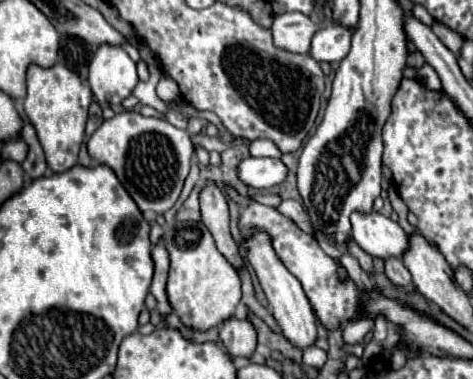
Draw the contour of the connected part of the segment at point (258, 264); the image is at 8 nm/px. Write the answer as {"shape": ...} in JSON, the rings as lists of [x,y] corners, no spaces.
{"shape":[[[254,233],[252,237],[248,239],[242,239],[240,241],[242,247],[246,249],[246,257],[250,261],[250,267],[254,269],[260,285],[262,285],[262,291],[268,299],[268,307],[276,319],[276,323],[280,325],[282,329],[282,335],[292,343],[296,345],[298,349],[308,349],[314,345],[316,337],[318,337],[318,331],[316,331],[316,317],[314,317],[314,311],[308,303],[308,297],[304,295],[304,289],[300,285],[300,281],[282,265],[282,261],[276,257],[274,249],[272,249],[272,243],[270,243],[270,237],[266,233]]]}

